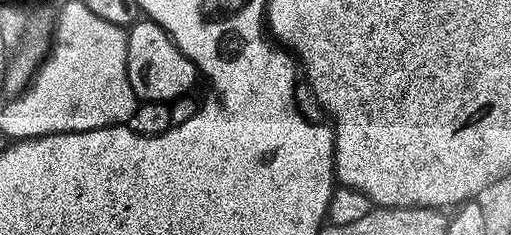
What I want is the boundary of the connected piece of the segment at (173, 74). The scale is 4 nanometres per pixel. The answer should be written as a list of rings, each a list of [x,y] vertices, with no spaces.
[[[137,20],[127,27],[127,32],[126,72],[139,101],[172,103],[175,98],[193,93],[192,85],[198,79],[196,66],[157,22]]]

